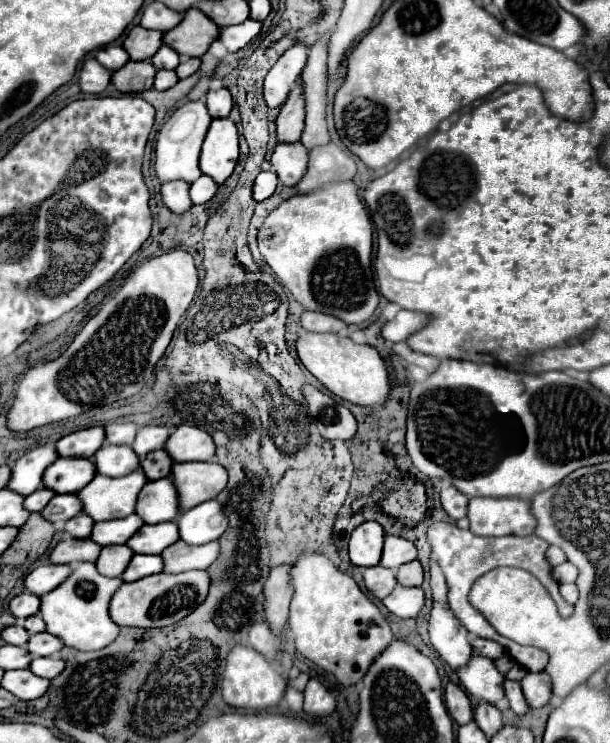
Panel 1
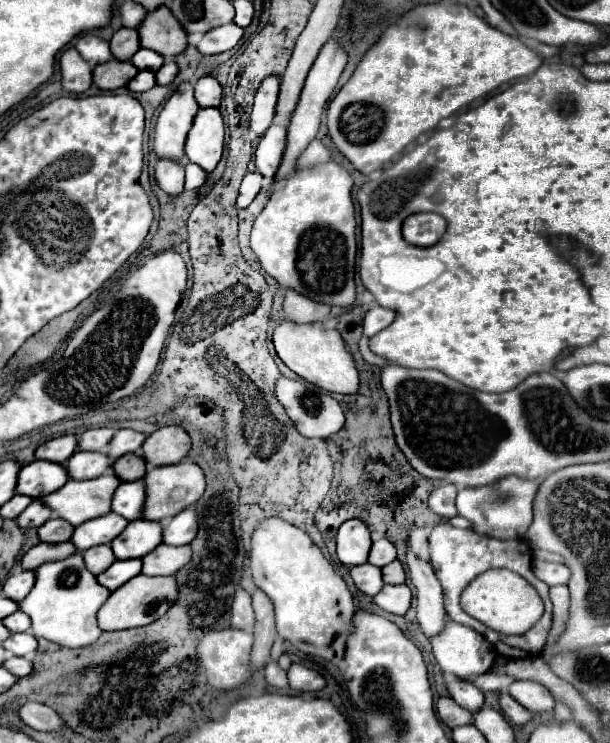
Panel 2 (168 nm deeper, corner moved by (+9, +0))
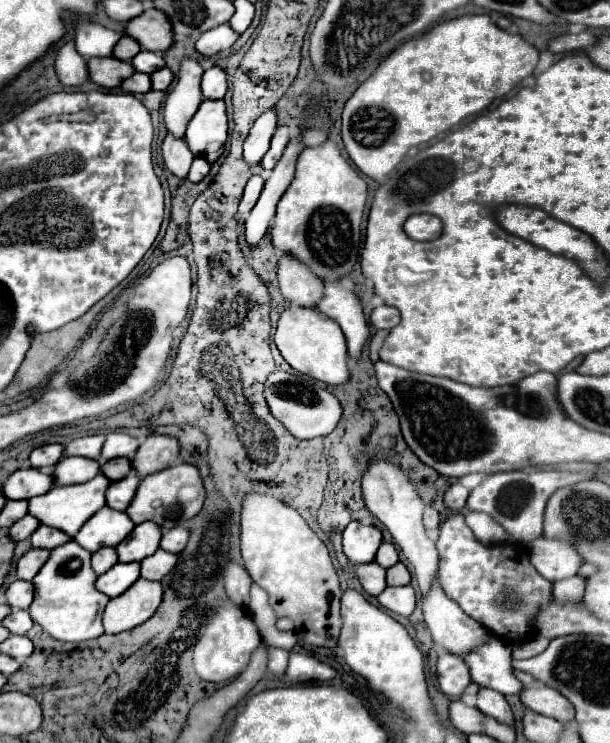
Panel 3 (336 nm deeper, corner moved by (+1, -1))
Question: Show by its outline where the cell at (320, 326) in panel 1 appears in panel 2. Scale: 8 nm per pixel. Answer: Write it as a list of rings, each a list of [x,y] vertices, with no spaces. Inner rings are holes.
[[[286,289],[284,313],[286,319],[292,319],[296,323],[312,323],[312,321],[322,321],[330,313],[330,305],[312,301],[294,289]]]

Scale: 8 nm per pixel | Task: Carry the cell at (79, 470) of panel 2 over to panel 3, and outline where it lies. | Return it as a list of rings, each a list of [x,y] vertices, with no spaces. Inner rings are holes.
[[[64,456],[60,464],[54,468],[54,484],[66,486],[66,484],[78,484],[78,482],[88,482],[92,476],[100,474],[100,462],[98,460],[88,460],[82,456]]]

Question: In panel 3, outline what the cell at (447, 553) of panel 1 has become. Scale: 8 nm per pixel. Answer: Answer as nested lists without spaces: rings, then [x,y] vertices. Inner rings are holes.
[[[452,514],[444,524],[440,524],[440,536],[436,540],[436,548],[440,552],[440,568],[438,578],[440,586],[450,600],[454,600],[470,618],[480,622],[486,630],[496,636],[516,644],[530,638],[532,632],[532,616],[552,600],[554,584],[544,580],[536,568],[532,568],[528,560],[528,546],[522,544],[492,544],[484,546],[466,526],[464,516]],[[506,596],[514,596],[520,600],[518,608],[508,610],[502,608],[502,600]]]

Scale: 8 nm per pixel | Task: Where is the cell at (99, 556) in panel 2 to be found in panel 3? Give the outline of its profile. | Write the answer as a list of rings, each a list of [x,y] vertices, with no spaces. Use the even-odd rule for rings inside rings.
[[[100,548],[92,554],[92,568],[96,574],[108,572],[118,562],[118,554],[114,548]]]

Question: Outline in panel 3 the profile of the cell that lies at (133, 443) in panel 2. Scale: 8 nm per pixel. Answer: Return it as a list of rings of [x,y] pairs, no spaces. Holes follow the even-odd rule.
[[[108,432],[102,454],[100,454],[100,462],[108,462],[112,458],[132,458],[136,454],[136,448],[140,448],[140,440],[124,434],[124,432]]]

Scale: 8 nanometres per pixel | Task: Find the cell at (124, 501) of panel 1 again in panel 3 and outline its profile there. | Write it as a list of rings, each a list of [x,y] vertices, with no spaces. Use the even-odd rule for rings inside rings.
[[[98,474],[90,482],[84,484],[74,484],[74,486],[52,486],[52,492],[48,490],[42,496],[34,496],[28,500],[28,514],[36,516],[42,524],[54,526],[58,530],[64,530],[68,536],[76,536],[80,526],[92,518],[100,508],[106,506],[106,490],[110,482],[104,474]]]

